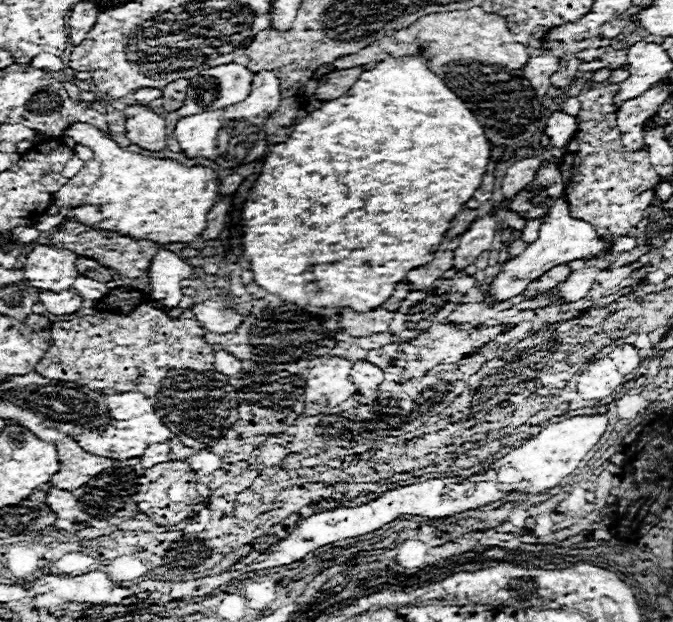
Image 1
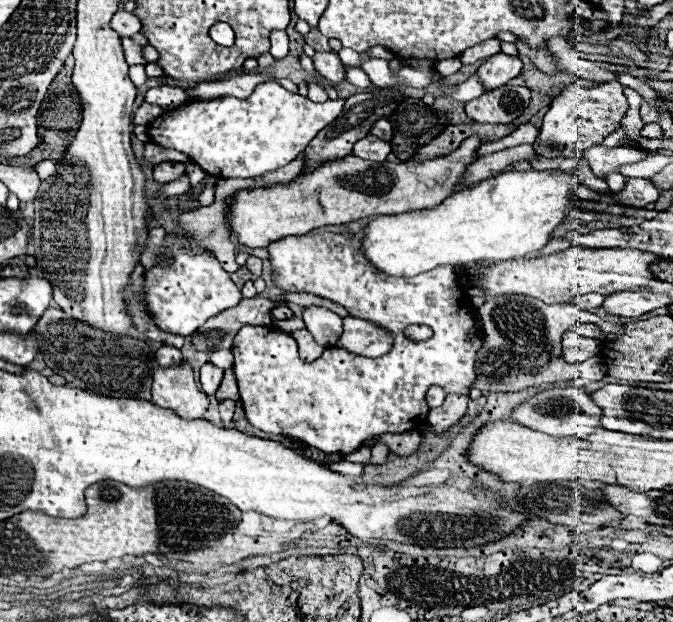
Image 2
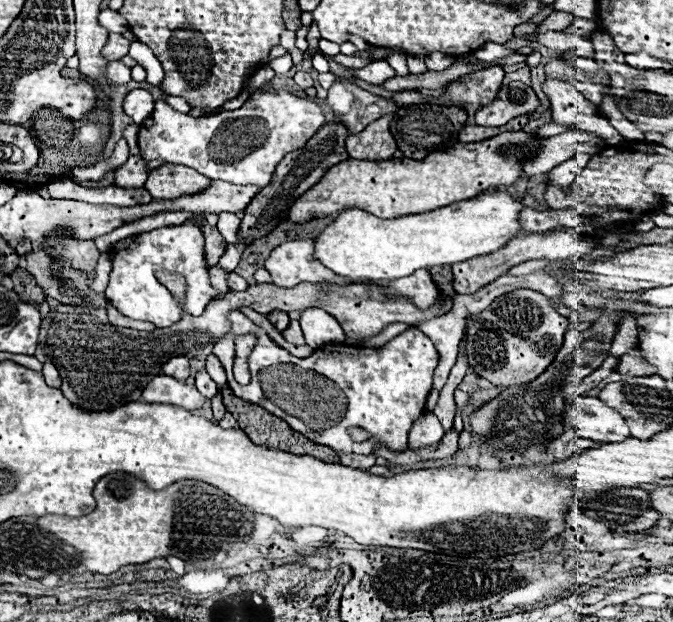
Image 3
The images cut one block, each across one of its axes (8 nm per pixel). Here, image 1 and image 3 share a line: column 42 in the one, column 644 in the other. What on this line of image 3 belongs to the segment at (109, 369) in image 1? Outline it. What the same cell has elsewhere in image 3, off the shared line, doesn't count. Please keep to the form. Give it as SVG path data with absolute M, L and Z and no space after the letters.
M632 348L624 356L620 356L620 364L616 366L616 372L620 372L624 378L636 378L636 376L652 376L654 366L646 362L642 352L638 348Z

